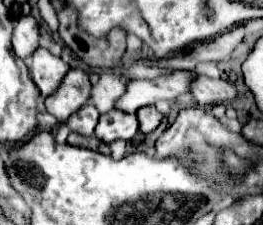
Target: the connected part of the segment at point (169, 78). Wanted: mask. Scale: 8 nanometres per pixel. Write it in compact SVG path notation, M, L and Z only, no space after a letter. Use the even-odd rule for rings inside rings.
M170 71L156 79L132 79L126 93L116 101L116 109L124 113L136 113L140 107L154 105L160 99L174 101L180 93L190 89L194 73L192 71Z

